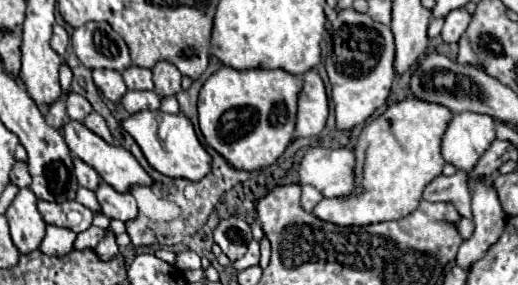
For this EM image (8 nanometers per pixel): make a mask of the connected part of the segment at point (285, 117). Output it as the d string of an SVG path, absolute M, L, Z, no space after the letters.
M222 66L202 86L198 98L200 132L204 140L238 170L260 170L278 160L292 142L296 102L302 80L284 70L236 70Z

